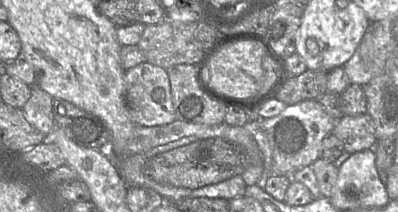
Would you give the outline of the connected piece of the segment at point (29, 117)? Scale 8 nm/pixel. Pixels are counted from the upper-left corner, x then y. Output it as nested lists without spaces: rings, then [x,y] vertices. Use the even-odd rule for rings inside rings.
[[[37,85],[31,86],[31,94],[22,108],[26,120],[48,139],[54,128],[53,97]]]

